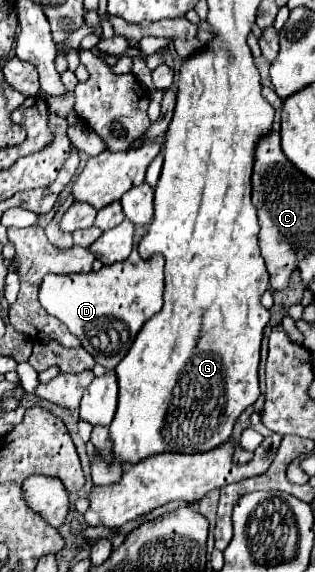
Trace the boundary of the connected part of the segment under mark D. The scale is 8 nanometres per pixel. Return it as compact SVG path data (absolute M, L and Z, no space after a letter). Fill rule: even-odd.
M134 234L133 253L125 261L103 265L99 271L91 273L71 273L71 275L45 275L39 287L41 307L63 321L69 331L81 339L83 349L87 349L97 363L105 369L115 369L117 363L127 355L135 335L141 325L151 319L163 307L163 255L153 255L151 259L141 259L135 251L140 241Z

